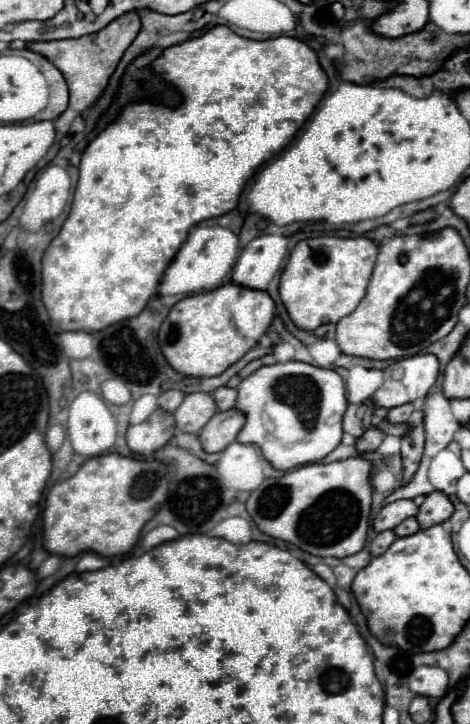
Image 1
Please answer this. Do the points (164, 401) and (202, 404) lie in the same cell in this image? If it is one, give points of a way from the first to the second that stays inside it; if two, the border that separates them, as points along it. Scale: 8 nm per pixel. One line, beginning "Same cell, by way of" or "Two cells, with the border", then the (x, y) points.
Two cells, with the border (172, 413), (175, 412), (175, 410), (181, 405), (181, 402), (183, 402), (186, 395)

